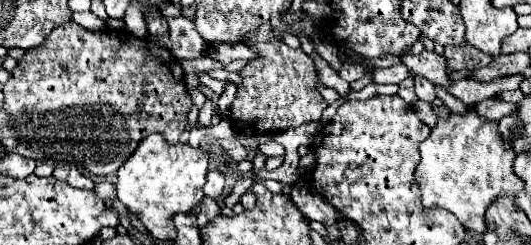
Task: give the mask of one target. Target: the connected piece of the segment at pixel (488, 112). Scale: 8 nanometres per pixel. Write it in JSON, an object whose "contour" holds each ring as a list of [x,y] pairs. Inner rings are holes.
{"contour":[[[485,99],[481,103],[475,105],[477,113],[481,113],[485,119],[493,121],[493,119],[501,119],[503,115],[511,115],[515,113],[515,105],[513,103],[505,103],[505,101],[495,101],[495,99]]]}

